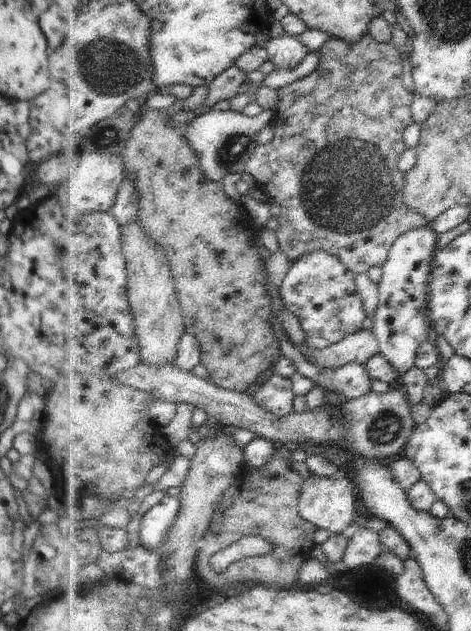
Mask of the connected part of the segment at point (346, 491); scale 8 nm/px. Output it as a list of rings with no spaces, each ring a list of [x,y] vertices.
[[[306,472],[306,482],[303,484],[302,496],[300,499],[300,515],[310,522],[313,522],[318,529],[325,528],[333,530],[335,534],[343,533],[351,524],[356,522],[357,501],[359,489],[355,483],[344,475],[323,477],[319,474]]]

